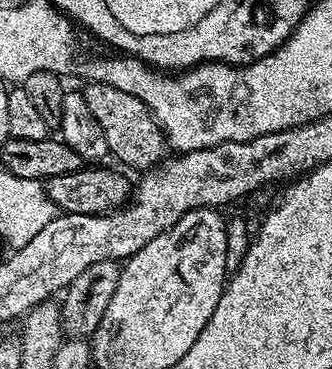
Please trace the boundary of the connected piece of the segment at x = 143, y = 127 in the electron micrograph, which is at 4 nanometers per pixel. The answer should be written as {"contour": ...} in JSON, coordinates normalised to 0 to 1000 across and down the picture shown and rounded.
{"contour":[[[259,225],[250,257],[262,276],[262,298],[274,298],[274,320],[286,320],[298,341],[310,341],[310,374],[322,374],[328,423],[337,431],[367,434],[380,444],[373,447],[380,458],[446,461],[488,442],[500,420],[494,412],[503,412],[497,360],[428,271],[407,266],[407,255],[346,244],[346,233],[319,228]]]}

